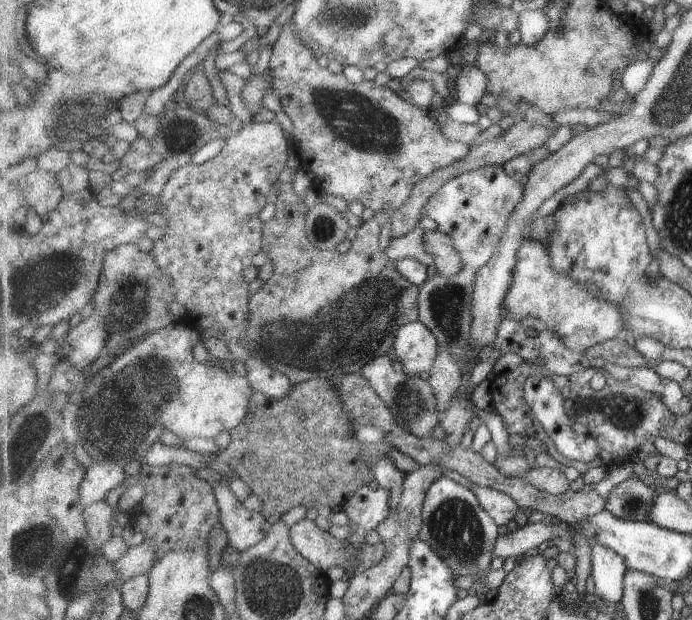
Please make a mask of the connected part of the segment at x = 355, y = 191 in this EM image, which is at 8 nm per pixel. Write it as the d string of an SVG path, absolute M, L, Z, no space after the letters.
M293 20L284 26L281 37L275 43L270 68L275 72L273 89L275 96L283 103L283 111L293 121L295 126L292 134L296 137L296 140L298 140L298 144L300 144L300 166L306 172L311 172L313 174L315 184L314 190L321 196L340 196L350 203L360 201L366 208L371 208L376 213L380 211L390 211L394 213L400 206L404 206L404 204L410 200L412 190L414 190L414 186L416 186L420 180L424 180L426 176L430 176L430 174L436 172L438 168L444 168L444 166L454 164L456 160L460 160L460 158L464 158L464 156L470 154L470 148L468 148L466 143L460 143L455 140L451 141L443 135L439 129L439 124L436 122L434 113L421 106L407 102L400 94L392 90L392 88L386 85L378 86L374 80L363 80L359 84L352 84L344 74L335 74L332 70L328 70L328 67L321 67L320 64L318 64L318 56L301 40L301 36L297 33Z

